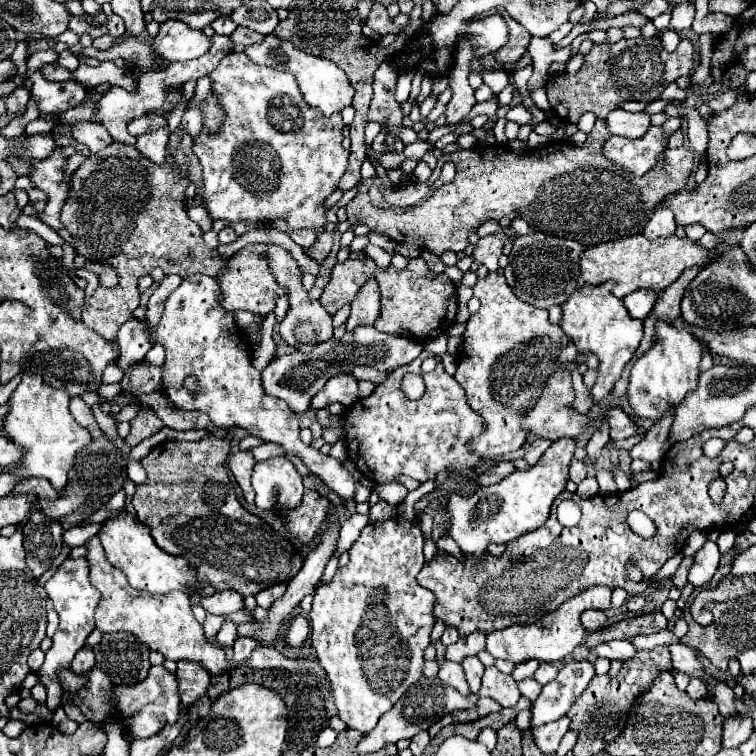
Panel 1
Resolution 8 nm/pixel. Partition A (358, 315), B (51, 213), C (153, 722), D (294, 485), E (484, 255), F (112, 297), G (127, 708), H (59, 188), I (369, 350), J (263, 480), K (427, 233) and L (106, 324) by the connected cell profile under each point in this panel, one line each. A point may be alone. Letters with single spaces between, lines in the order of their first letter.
A
B H
C G
D J
E
F L
I
K

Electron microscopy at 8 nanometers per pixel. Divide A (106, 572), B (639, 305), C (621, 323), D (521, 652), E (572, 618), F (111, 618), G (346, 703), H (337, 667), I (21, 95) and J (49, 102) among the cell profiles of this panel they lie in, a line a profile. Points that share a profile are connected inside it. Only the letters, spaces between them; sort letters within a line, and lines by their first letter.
A F
B
C
D E
G H
I
J

